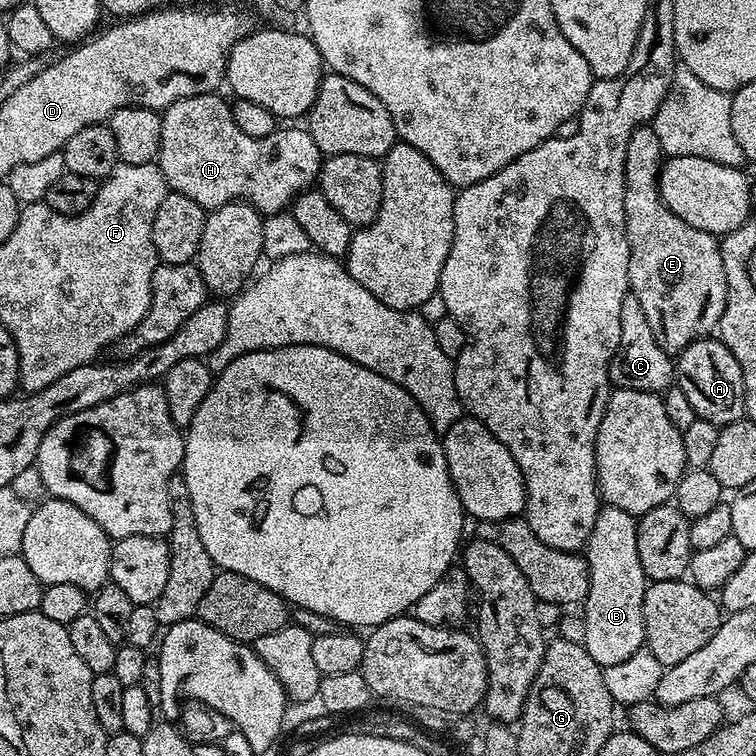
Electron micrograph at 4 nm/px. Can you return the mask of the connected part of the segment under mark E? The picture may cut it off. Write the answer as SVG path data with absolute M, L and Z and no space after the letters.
M651 130L630 134L624 163L624 229L630 253L628 286L642 306L658 346L678 354L695 340L703 340L719 329L728 301L728 283L720 240L682 222L661 198L658 177L664 159L658 134Z

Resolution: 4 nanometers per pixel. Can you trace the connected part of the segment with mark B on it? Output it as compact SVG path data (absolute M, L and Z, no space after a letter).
M601 507L586 545L590 590L582 605L582 643L590 658L594 658L594 662L598 662L603 669L626 662L630 654L645 647L642 606L646 577L638 558L637 523L637 517L631 516L626 510Z

